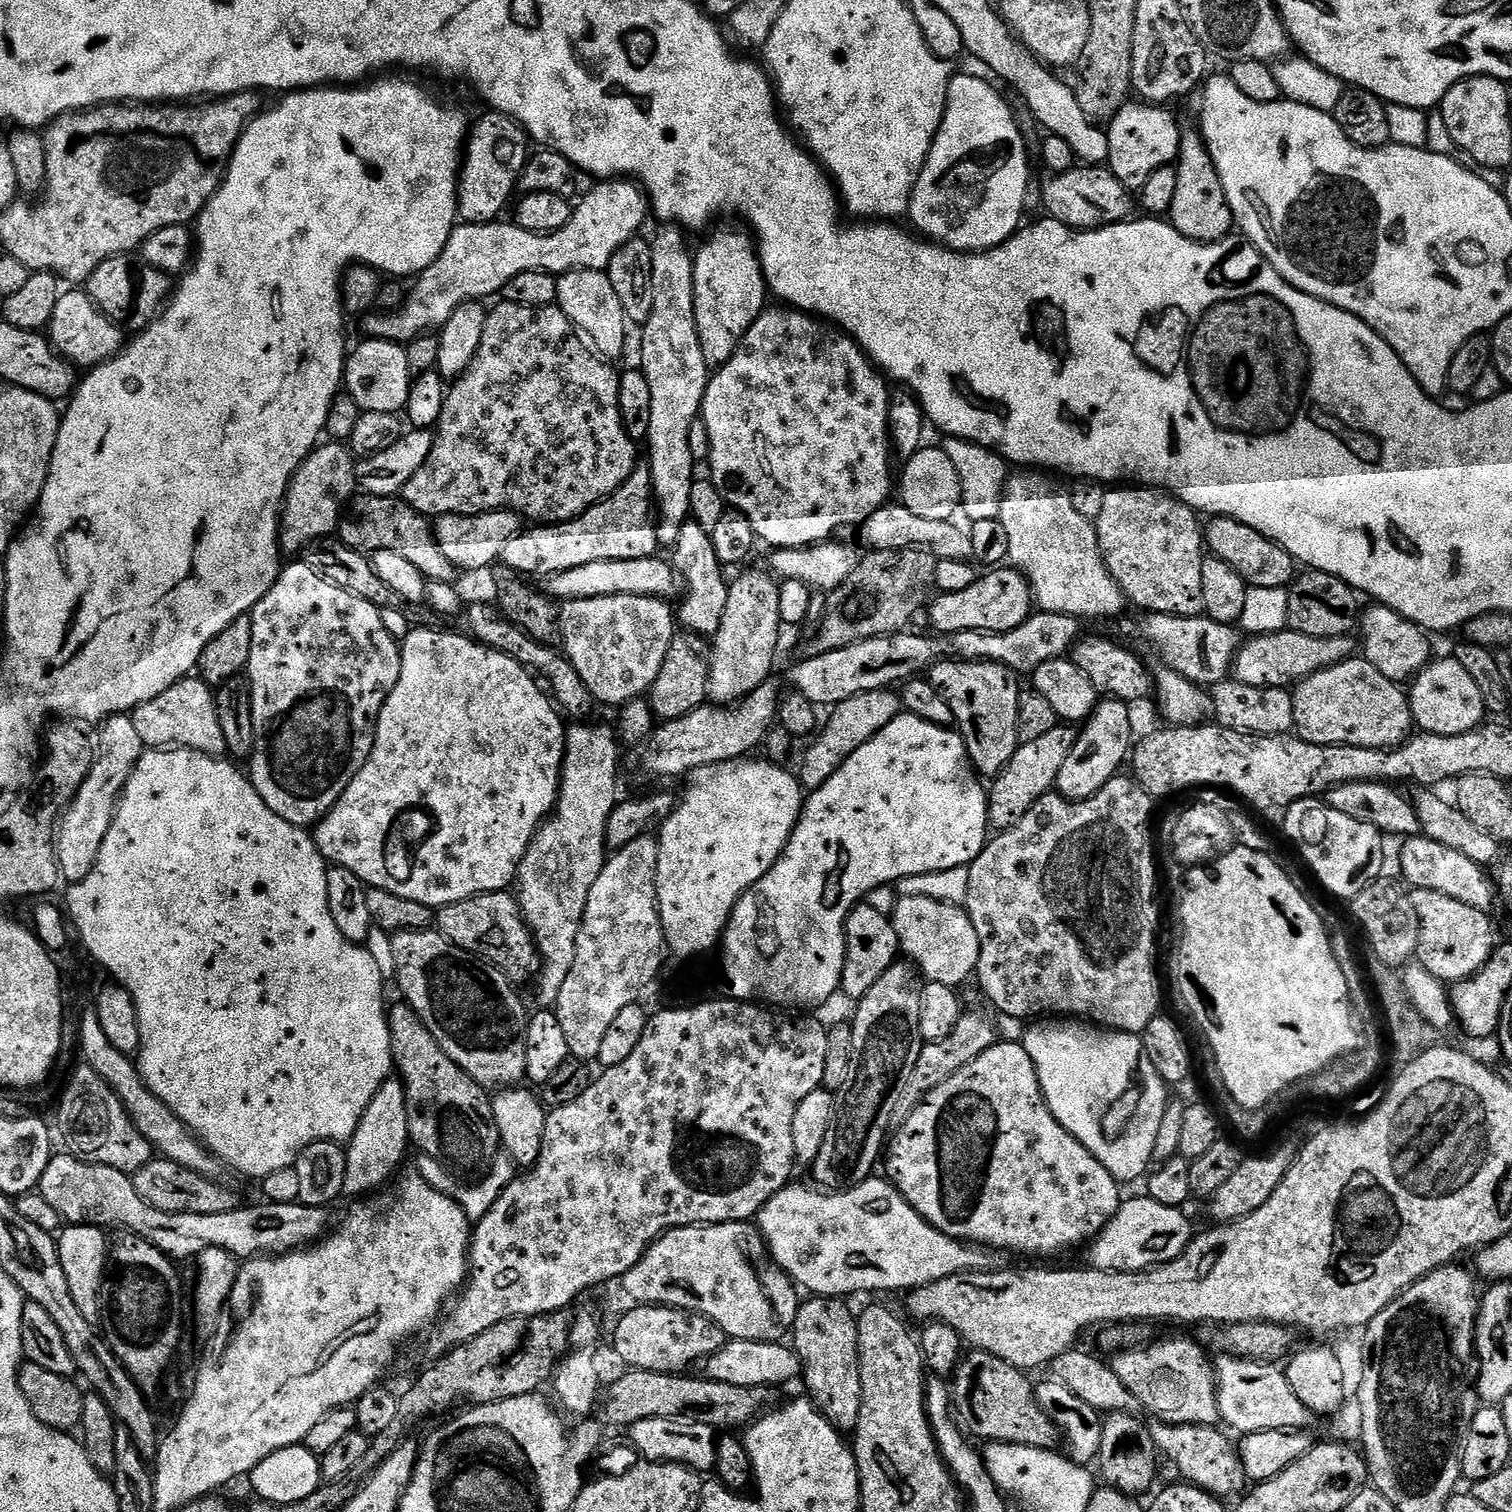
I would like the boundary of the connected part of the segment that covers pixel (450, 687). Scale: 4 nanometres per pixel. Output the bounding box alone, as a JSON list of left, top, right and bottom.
[314,626,566,910]

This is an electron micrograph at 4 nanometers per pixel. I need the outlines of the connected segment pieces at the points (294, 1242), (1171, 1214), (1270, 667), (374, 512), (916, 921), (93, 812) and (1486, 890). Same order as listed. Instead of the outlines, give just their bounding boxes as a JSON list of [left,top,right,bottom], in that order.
[[38,1155,334,1262],[1091,1194,1194,1272],[1234,630,1358,689],[338,495,458,583],[890,896,980,988],[56,715,146,885],[1400,834,1494,912]]

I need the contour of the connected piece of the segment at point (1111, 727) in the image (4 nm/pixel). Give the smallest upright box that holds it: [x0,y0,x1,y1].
[1055,698,1134,802]

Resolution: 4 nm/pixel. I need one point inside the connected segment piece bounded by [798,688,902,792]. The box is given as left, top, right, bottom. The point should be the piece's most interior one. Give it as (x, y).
(852, 723)

